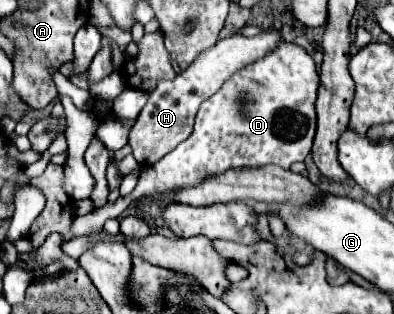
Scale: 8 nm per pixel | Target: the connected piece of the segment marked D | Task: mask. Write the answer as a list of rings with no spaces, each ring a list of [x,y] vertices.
[[[280,40],[278,46],[272,48],[264,58],[230,76],[224,86],[200,106],[192,136],[180,142],[170,154],[156,162],[156,166],[146,166],[144,178],[138,178],[138,184],[130,196],[118,198],[114,204],[100,208],[100,222],[118,218],[128,204],[144,194],[152,194],[152,190],[190,186],[228,168],[264,164],[290,168],[292,162],[304,160],[314,140],[314,102],[318,84],[320,78],[314,58],[302,46]]]

